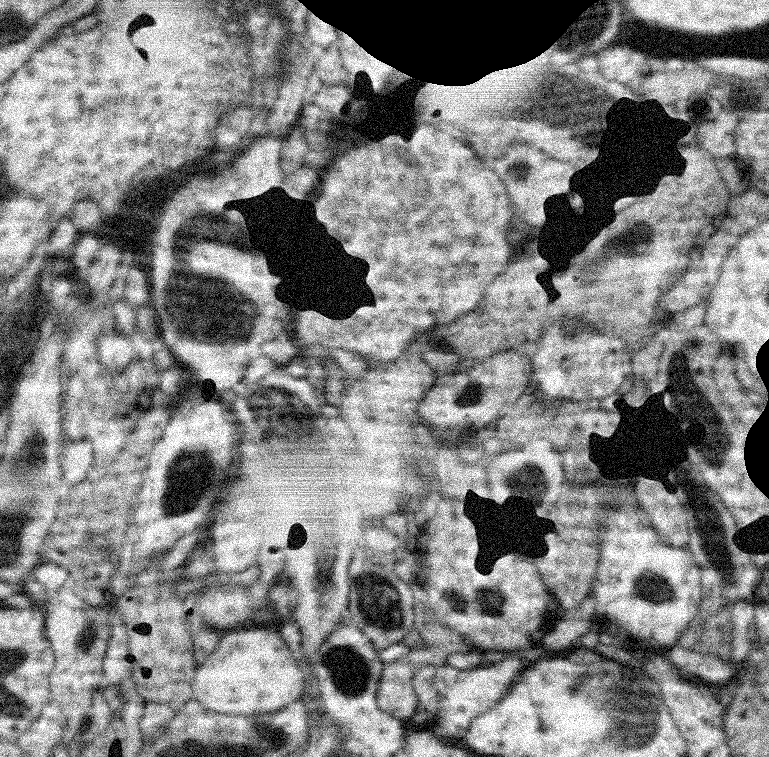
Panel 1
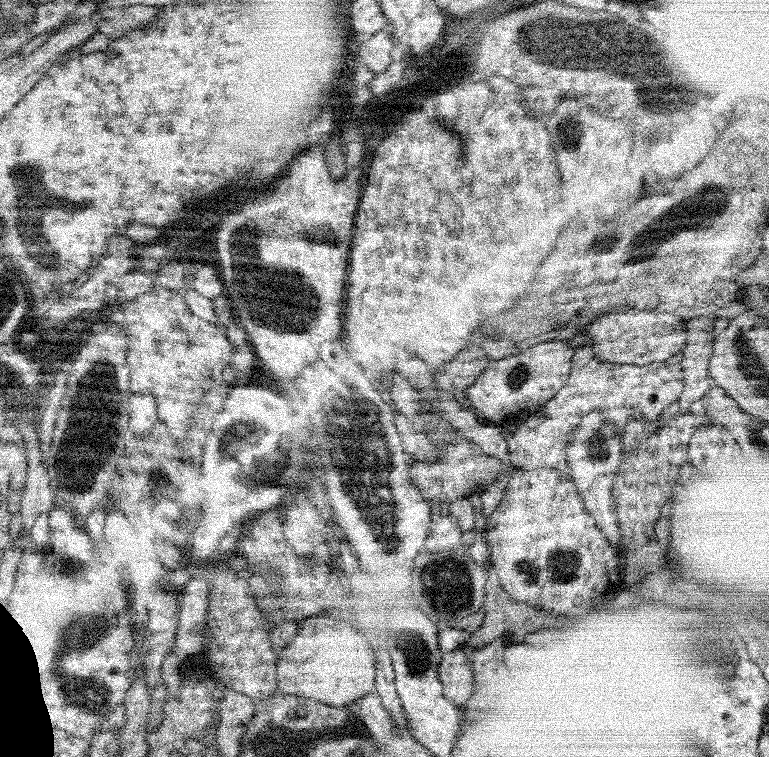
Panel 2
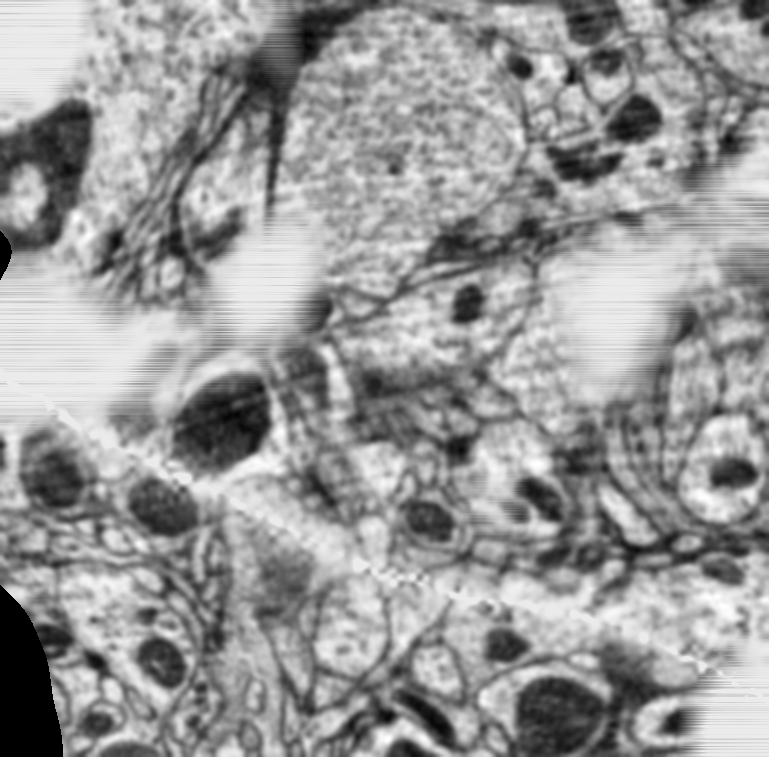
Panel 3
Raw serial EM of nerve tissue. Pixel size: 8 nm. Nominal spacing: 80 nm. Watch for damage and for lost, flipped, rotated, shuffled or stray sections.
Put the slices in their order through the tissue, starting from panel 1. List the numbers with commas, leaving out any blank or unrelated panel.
1, 2, 3

